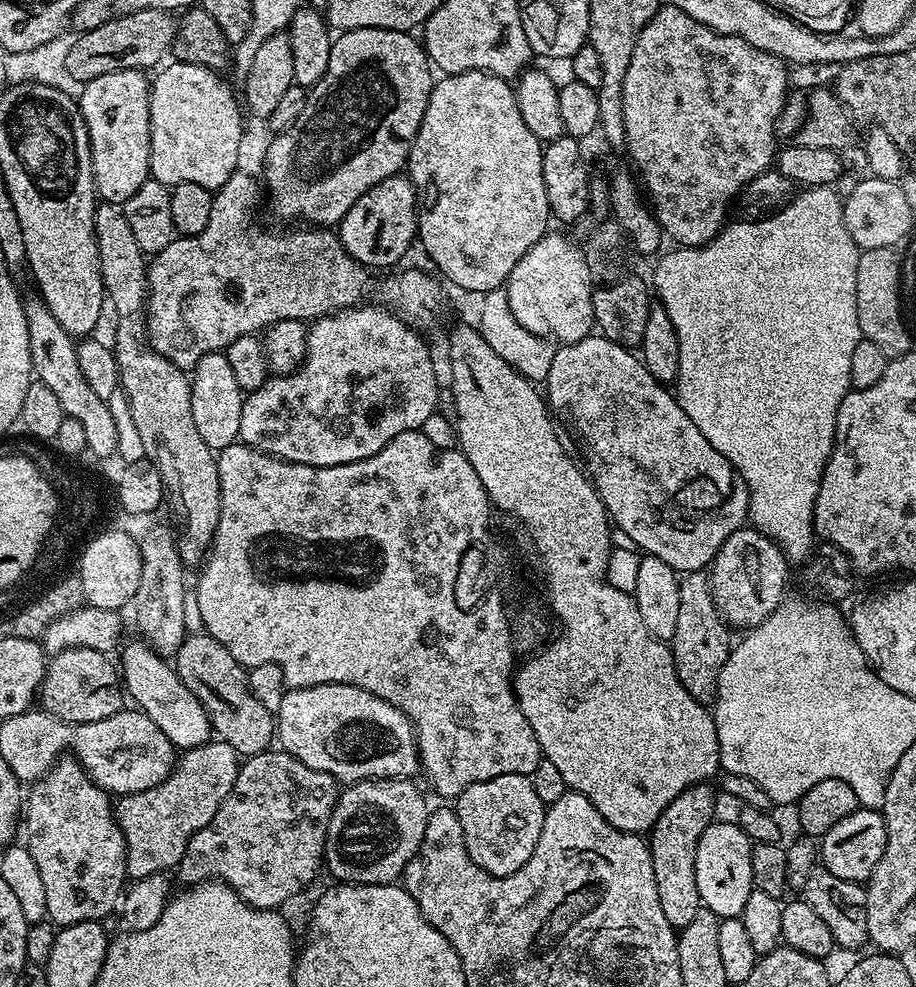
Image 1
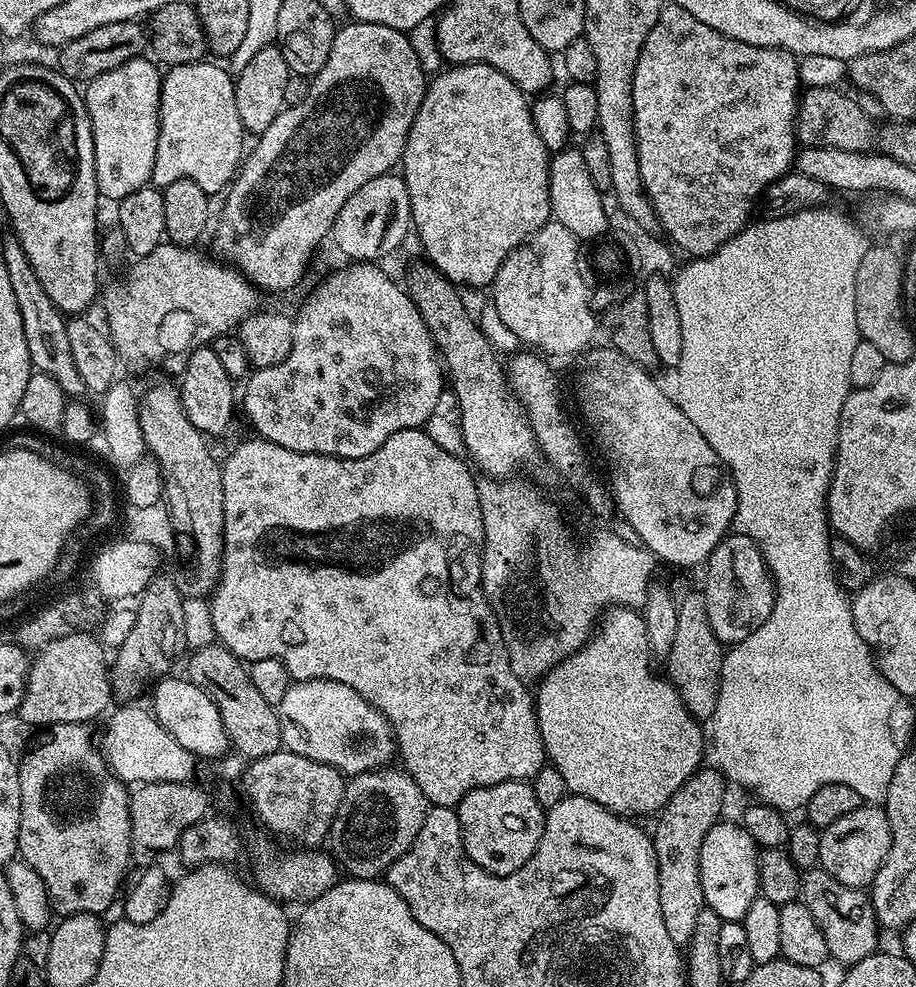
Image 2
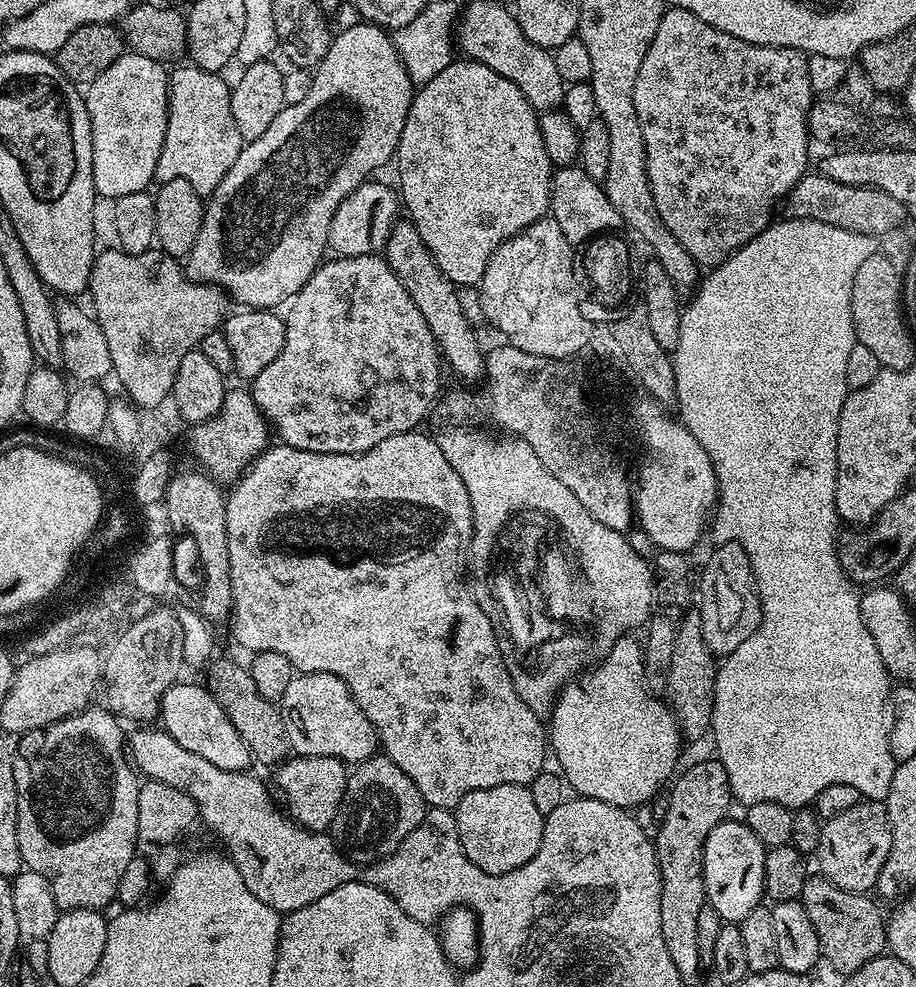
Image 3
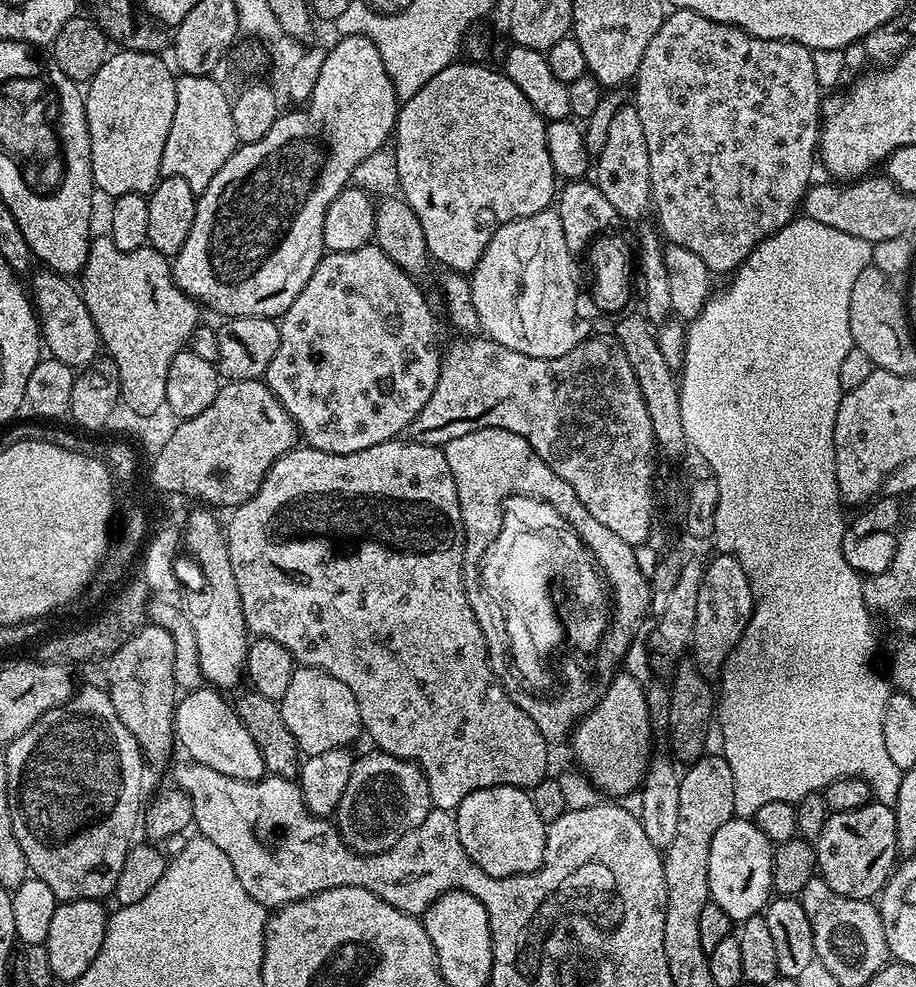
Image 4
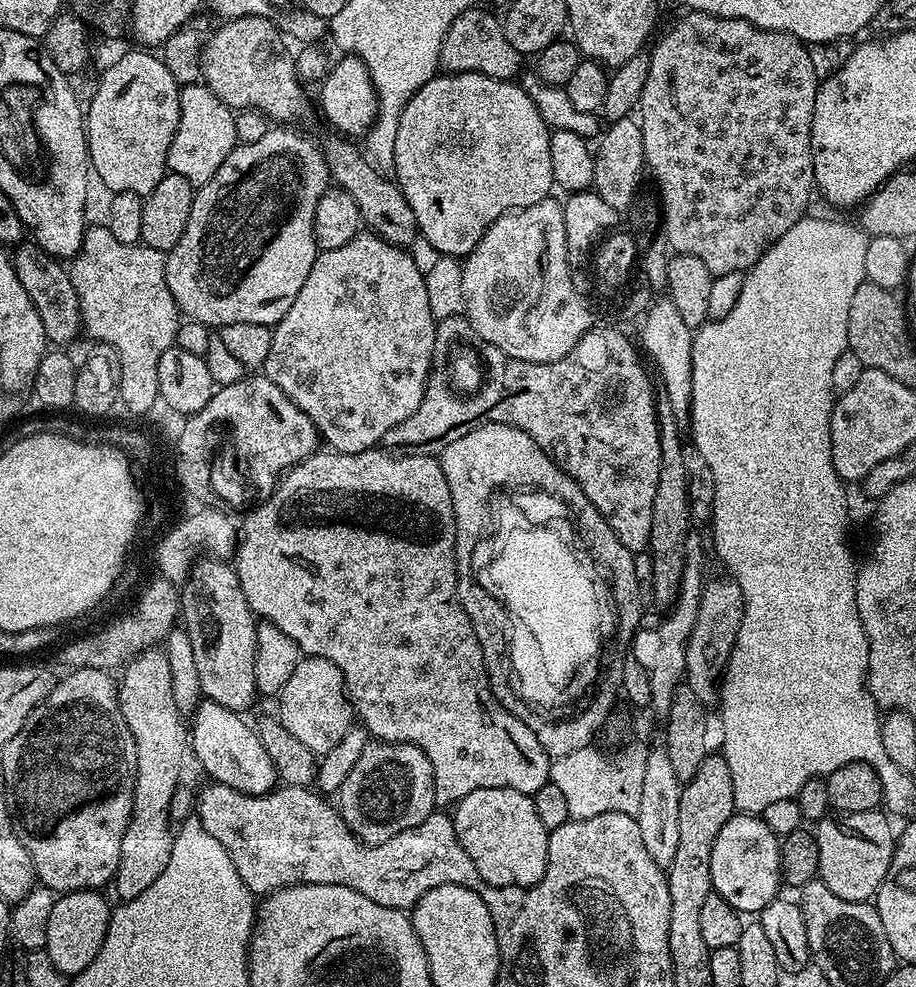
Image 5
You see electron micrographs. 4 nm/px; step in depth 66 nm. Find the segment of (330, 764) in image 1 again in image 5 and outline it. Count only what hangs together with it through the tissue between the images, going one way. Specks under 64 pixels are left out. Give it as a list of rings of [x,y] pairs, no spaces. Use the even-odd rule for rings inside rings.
[[[304,656],[294,666],[294,674],[282,686],[278,697],[278,718],[294,738],[299,738],[310,750],[323,754],[334,750],[344,735],[354,727],[352,701],[344,690],[342,670],[321,656]]]

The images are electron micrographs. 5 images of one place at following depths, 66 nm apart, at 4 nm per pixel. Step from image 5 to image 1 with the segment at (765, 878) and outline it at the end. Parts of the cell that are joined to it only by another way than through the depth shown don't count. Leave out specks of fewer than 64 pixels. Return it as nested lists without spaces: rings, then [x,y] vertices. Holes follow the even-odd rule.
[[[713,822],[702,830],[702,838],[698,838],[698,854],[694,862],[694,874],[698,878],[698,894],[703,907],[708,908],[716,916],[721,918],[736,918],[746,906],[746,898],[750,898],[753,892],[752,871],[750,870],[750,858],[752,857],[752,840],[740,829],[739,823],[720,824]]]

